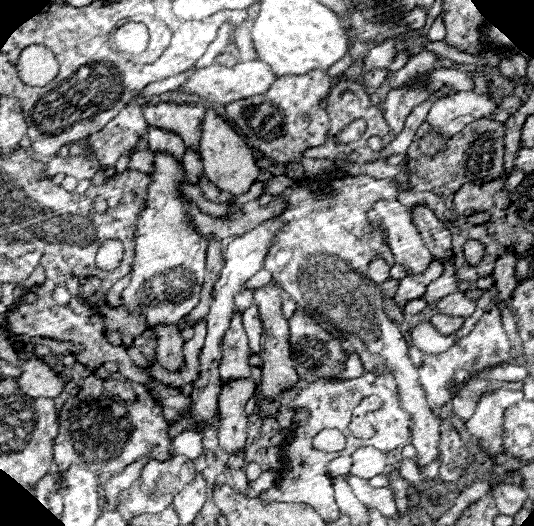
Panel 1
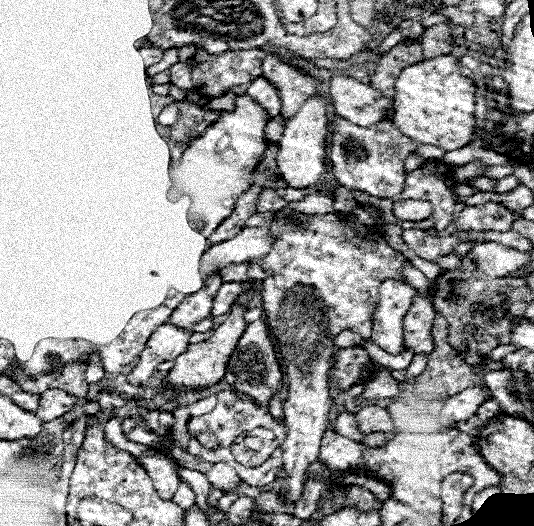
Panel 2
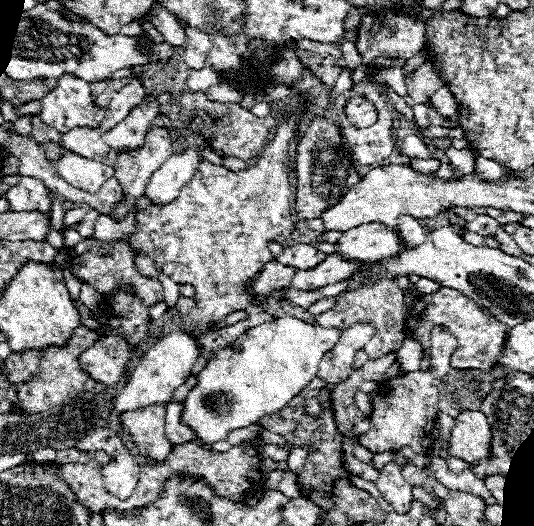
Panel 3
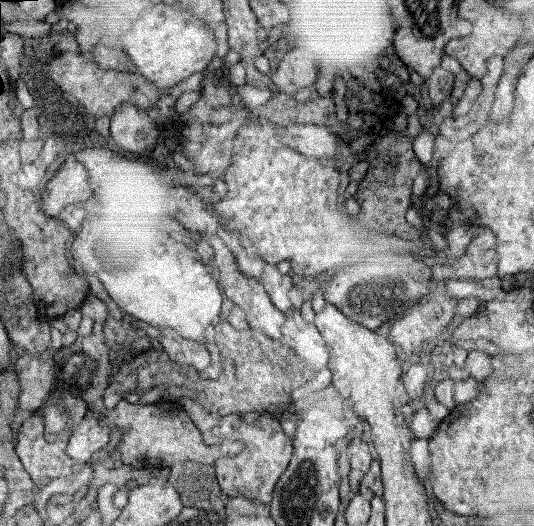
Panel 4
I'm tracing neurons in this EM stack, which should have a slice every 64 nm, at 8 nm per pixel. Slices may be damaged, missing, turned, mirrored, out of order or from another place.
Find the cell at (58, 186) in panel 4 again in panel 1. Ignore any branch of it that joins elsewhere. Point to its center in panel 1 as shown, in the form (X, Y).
(185, 121)

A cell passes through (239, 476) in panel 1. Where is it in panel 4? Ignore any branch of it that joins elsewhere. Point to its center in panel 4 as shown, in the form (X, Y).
(420, 450)

